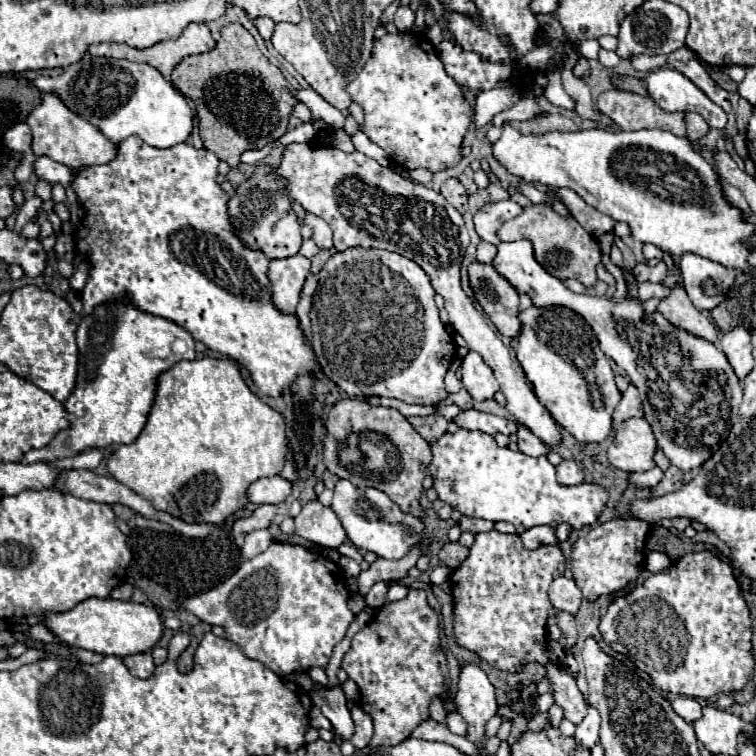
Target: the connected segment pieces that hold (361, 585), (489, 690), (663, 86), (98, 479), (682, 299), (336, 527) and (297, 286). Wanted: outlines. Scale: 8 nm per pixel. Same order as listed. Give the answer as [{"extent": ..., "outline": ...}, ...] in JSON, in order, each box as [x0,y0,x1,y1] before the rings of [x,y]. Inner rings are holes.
[{"extent":[358,545,422,595],"outline":[[[414,545],[402,559],[396,561],[388,561],[388,559],[376,559],[366,571],[362,571],[358,575],[358,589],[360,595],[366,595],[370,591],[370,587],[378,581],[382,583],[394,583],[394,581],[402,581],[404,577],[408,577],[408,571],[416,565],[418,557],[422,555],[420,545]]]},{"extent":[454,665,498,743],"outline":[[[462,665],[454,701],[458,705],[460,715],[468,721],[468,739],[474,743],[482,743],[486,739],[484,725],[490,717],[496,715],[498,703],[494,697],[494,687],[480,665]]]},{"extent":[646,69,726,131],"outline":[[[676,69],[650,71],[646,77],[646,87],[650,97],[664,111],[694,111],[700,113],[710,127],[718,131],[726,129],[726,113]]]},{"extent":[56,469,212,537],"outline":[[[70,469],[70,471],[64,471],[60,475],[60,479],[56,481],[56,489],[60,491],[66,491],[66,493],[72,493],[74,497],[80,497],[80,499],[90,499],[90,501],[96,501],[96,503],[106,503],[106,505],[124,505],[128,509],[132,509],[134,513],[146,517],[146,519],[154,519],[154,521],[160,521],[160,523],[166,523],[170,525],[172,529],[176,529],[178,533],[184,533],[186,537],[208,537],[212,527],[206,525],[206,523],[196,523],[196,525],[188,525],[186,521],[180,521],[178,517],[172,517],[170,513],[164,513],[164,511],[158,511],[152,507],[152,503],[144,497],[140,497],[138,493],[134,493],[132,489],[128,489],[126,485],[118,483],[114,477],[102,477],[102,475],[96,475],[94,471],[88,471],[88,469]]]},{"extent":[658,285,718,343],"outline":[[[682,285],[674,287],[674,289],[670,291],[670,295],[660,301],[658,311],[660,311],[672,325],[676,325],[676,327],[680,327],[680,329],[686,329],[688,333],[694,333],[694,335],[698,335],[698,337],[704,337],[704,339],[716,343],[718,331],[716,331],[714,323],[692,305],[692,301],[688,299],[688,295],[686,295],[686,291],[684,291]]]},{"extent":[294,499,346,549],"outline":[[[318,499],[308,501],[302,507],[300,515],[294,519],[294,523],[296,523],[296,535],[316,545],[336,549],[340,543],[346,541],[346,531],[340,519],[330,507],[322,505]]]},{"extent":[268,255,310,315],"outline":[[[302,255],[270,261],[268,279],[272,285],[272,301],[276,309],[288,315],[296,313],[298,297],[308,273],[310,273],[310,259]]]}]

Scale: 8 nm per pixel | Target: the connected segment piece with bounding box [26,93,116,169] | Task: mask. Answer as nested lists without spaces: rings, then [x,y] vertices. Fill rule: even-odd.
[[[42,93],[42,103],[28,115],[26,123],[32,129],[32,151],[36,157],[46,155],[62,165],[68,165],[70,169],[82,167],[82,165],[102,165],[114,159],[116,145],[100,133],[92,123],[84,121],[82,117],[76,117],[56,93]]]

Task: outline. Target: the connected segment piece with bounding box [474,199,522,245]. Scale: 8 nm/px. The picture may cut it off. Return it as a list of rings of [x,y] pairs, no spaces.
[[[506,199],[506,201],[488,201],[474,215],[476,233],[484,241],[488,241],[492,245],[500,245],[500,237],[498,237],[500,225],[514,219],[520,211],[522,211],[522,207],[518,203],[514,203],[514,201],[510,201],[510,199]]]

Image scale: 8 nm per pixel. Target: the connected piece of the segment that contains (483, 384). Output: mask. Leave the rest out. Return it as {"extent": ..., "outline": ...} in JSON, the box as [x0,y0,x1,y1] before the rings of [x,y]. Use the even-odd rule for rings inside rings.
{"extent":[462,351,500,401],"outline":[[[468,351],[462,361],[462,383],[476,401],[492,399],[494,393],[500,389],[492,369],[476,351]]]}

